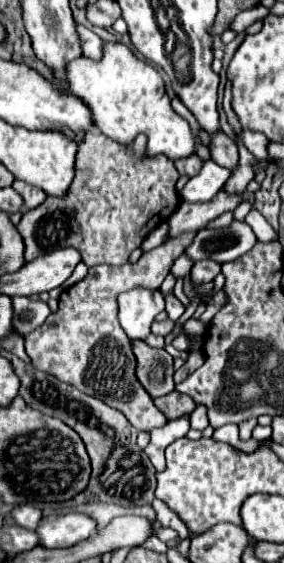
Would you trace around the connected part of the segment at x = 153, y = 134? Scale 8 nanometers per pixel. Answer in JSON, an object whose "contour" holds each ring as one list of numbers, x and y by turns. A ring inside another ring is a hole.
{"contour":[[104,41,102,57,98,61,90,61,90,57,84,55,76,57,76,61,66,65,66,81,68,91,90,107,92,119,100,131,114,137,114,141,128,143,138,133,144,133,148,137,148,155,164,153,170,159,178,159,194,153,190,125,170,107,170,97,166,95,160,73,136,59,126,45]]}

